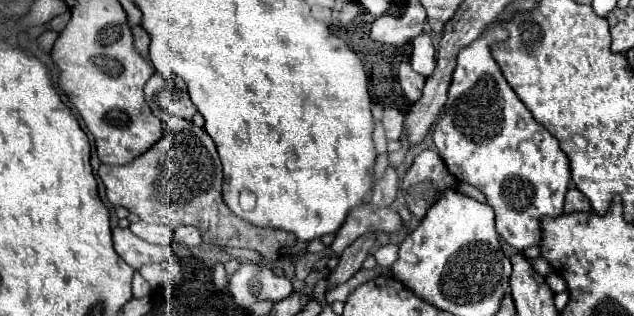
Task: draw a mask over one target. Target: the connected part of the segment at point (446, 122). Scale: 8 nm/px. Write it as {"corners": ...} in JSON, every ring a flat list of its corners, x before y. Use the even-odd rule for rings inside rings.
{"corners":[[492,24,482,38,474,40,474,44,458,54,458,66,448,90,448,100,440,120,434,126,434,144,454,178,476,186,486,196,486,202,496,212,496,232,512,248,524,252,530,246,542,244,542,218,562,216,564,196,570,188,570,162,568,156,560,150,558,140,546,128,538,126,538,122,514,94,498,64,494,62,490,44,496,42,496,30,502,28]]}

